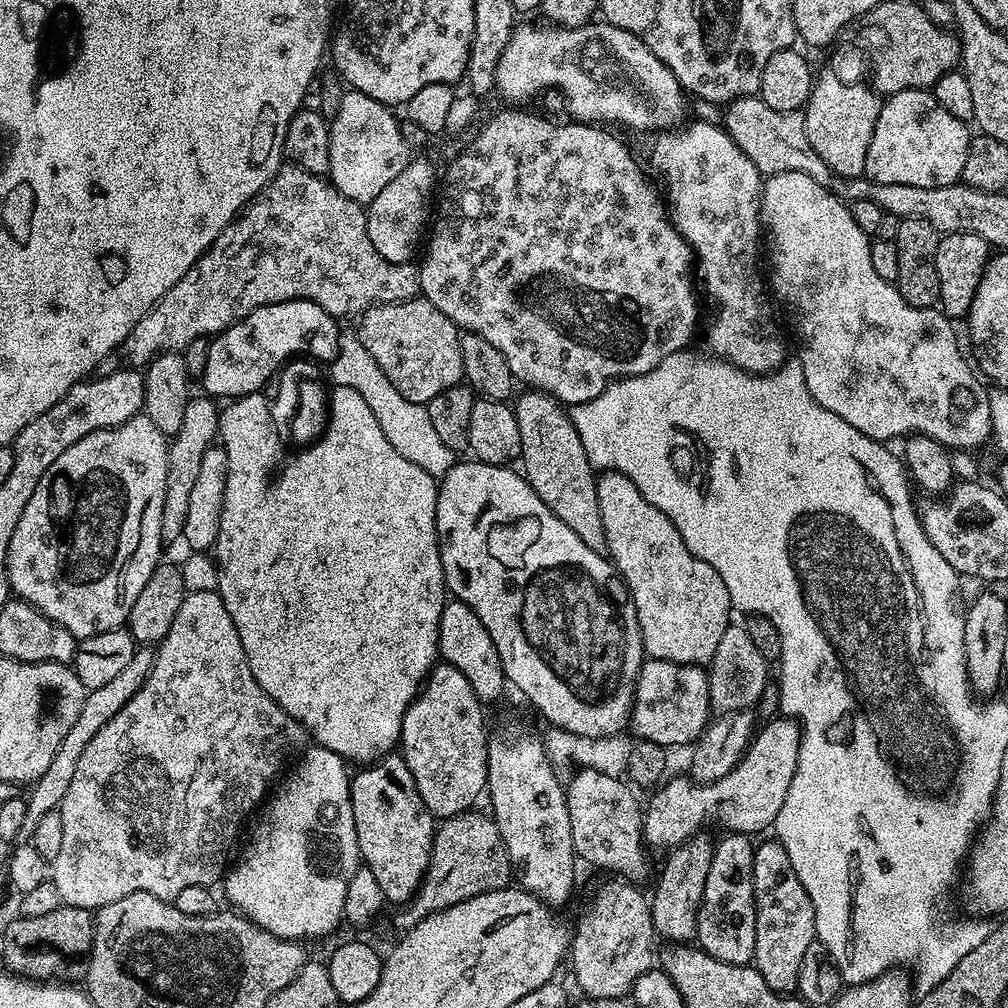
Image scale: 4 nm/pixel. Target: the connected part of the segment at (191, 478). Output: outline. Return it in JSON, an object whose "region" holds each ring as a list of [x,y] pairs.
{"region":[[[193,395],[186,406],[186,415],[182,418],[182,427],[178,434],[171,437],[166,462],[166,502],[162,502],[161,541],[179,541],[184,534],[186,509],[190,506],[190,493],[198,479],[198,466],[202,463],[202,454],[213,447],[220,430],[220,408],[215,399],[207,395]]]}

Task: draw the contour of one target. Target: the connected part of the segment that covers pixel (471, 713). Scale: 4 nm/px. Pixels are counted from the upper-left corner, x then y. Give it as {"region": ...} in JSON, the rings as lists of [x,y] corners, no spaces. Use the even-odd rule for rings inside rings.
{"region":[[[440,662],[429,672],[427,680],[416,694],[416,699],[402,718],[399,751],[404,757],[410,774],[414,774],[414,786],[422,794],[422,802],[432,812],[433,817],[447,818],[459,812],[467,812],[476,799],[485,795],[488,787],[488,737],[489,729],[484,729],[485,705],[474,694],[470,682],[466,682],[462,670]]]}

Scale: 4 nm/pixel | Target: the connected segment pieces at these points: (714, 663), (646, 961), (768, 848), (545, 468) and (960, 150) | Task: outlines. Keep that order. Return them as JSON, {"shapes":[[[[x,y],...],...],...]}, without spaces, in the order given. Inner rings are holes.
{"shapes":[[[[729,623],[718,642],[718,650],[714,650],[714,658],[706,668],[712,712],[743,712],[759,705],[760,695],[770,684],[768,668],[770,661],[762,658],[758,646],[754,646],[754,641],[750,639],[750,634],[746,634],[743,623]]],[[[608,878],[604,885],[597,890],[592,896],[592,901],[584,908],[584,913],[576,920],[576,932],[574,928],[574,935],[570,940],[570,960],[572,956],[572,976],[576,979],[576,984],[581,988],[585,997],[596,999],[621,999],[627,997],[631,993],[634,982],[642,974],[646,974],[648,969],[653,967],[654,960],[652,960],[652,940],[654,941],[654,933],[652,931],[652,910],[650,907],[650,900],[647,895],[644,896],[639,892],[635,883],[629,882],[623,878]]],[[[769,838],[755,845],[754,866],[752,867],[752,885],[756,899],[756,933],[754,934],[754,966],[766,978],[766,986],[781,994],[792,994],[797,991],[798,970],[802,970],[802,957],[806,949],[816,940],[816,919],[814,906],[810,902],[810,894],[806,894],[806,886],[798,882],[798,874],[794,874],[794,866],[790,866],[790,854],[781,846],[779,840]]],[[[524,390],[514,400],[514,411],[518,430],[522,438],[520,460],[522,475],[533,490],[542,498],[542,502],[554,515],[590,550],[603,553],[608,547],[606,532],[602,530],[602,514],[598,511],[598,494],[596,493],[596,477],[592,464],[586,458],[586,450],[582,446],[582,438],[578,438],[578,430],[573,426],[570,412],[565,405],[554,397],[539,390]]],[[[904,88],[900,92],[891,93],[881,103],[878,122],[874,122],[874,134],[866,150],[864,175],[879,184],[902,182],[902,186],[937,188],[957,183],[964,175],[966,154],[970,150],[973,138],[973,133],[968,132],[968,127],[965,121],[954,118],[954,114],[942,110],[931,91],[923,88]]]]}

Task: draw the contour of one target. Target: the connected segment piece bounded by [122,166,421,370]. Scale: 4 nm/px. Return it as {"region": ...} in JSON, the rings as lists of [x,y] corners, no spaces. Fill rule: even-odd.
{"region":[[[284,166],[277,172],[276,177],[260,191],[260,195],[232,223],[226,226],[226,230],[222,230],[222,234],[218,234],[216,241],[201,254],[198,262],[194,262],[194,266],[190,266],[190,270],[186,270],[186,274],[182,274],[180,281],[174,286],[170,286],[170,290],[166,290],[166,294],[162,294],[162,298],[141,318],[138,326],[134,326],[134,330],[130,330],[130,334],[126,334],[122,345],[122,353],[124,352],[123,363],[140,370],[149,364],[153,358],[160,355],[161,352],[183,353],[184,349],[190,346],[190,342],[212,338],[221,332],[225,332],[231,324],[237,324],[239,320],[246,318],[251,312],[263,306],[263,304],[277,304],[278,302],[286,302],[287,300],[312,300],[318,306],[322,306],[322,310],[326,310],[331,316],[343,318],[343,316],[352,315],[353,318],[356,318],[374,304],[389,304],[390,302],[415,300],[420,295],[419,267],[412,262],[392,264],[381,256],[381,254],[378,254],[378,250],[374,248],[370,240],[368,218],[361,204],[354,202],[350,198],[346,198],[346,194],[338,191],[323,176],[310,174],[305,168]]]}

